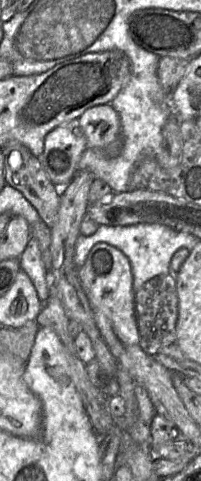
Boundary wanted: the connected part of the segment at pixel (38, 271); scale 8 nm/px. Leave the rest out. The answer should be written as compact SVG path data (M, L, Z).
M30 236L19 260L21 269L23 269L32 280L39 299L42 302L46 302L49 293L46 282L47 270L42 261L39 243L34 236Z

